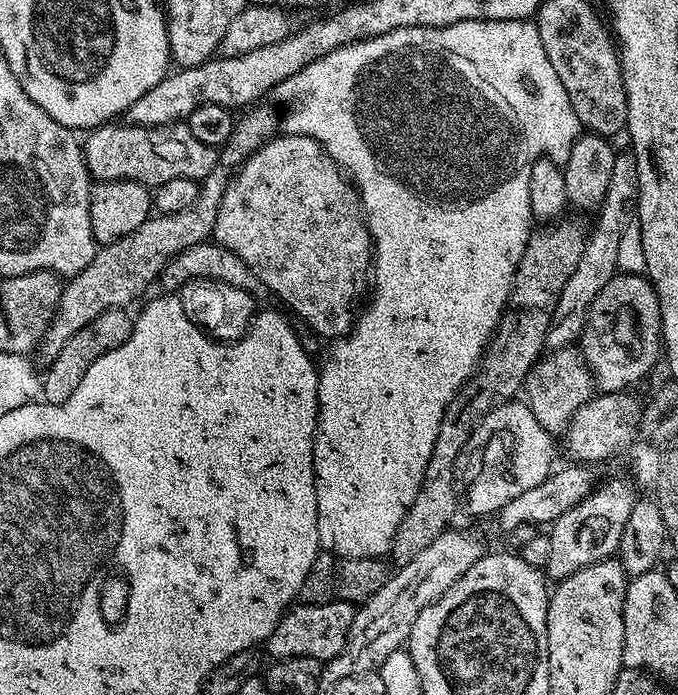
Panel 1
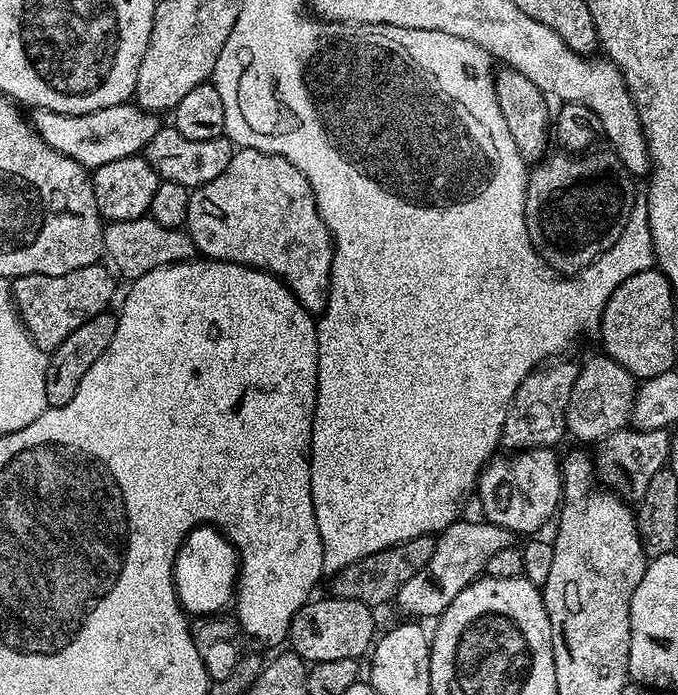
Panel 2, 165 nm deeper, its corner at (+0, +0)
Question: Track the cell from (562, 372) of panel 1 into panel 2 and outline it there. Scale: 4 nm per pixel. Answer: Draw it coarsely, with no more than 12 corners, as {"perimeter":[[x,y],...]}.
{"perimeter":[[607,354],[579,365],[567,431],[605,440],[629,427],[636,377]]}

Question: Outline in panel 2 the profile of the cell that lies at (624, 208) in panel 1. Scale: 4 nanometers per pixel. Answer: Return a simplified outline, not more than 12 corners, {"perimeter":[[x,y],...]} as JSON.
{"perimeter":[[550,364],[515,392],[501,445],[555,447],[579,369]]}

